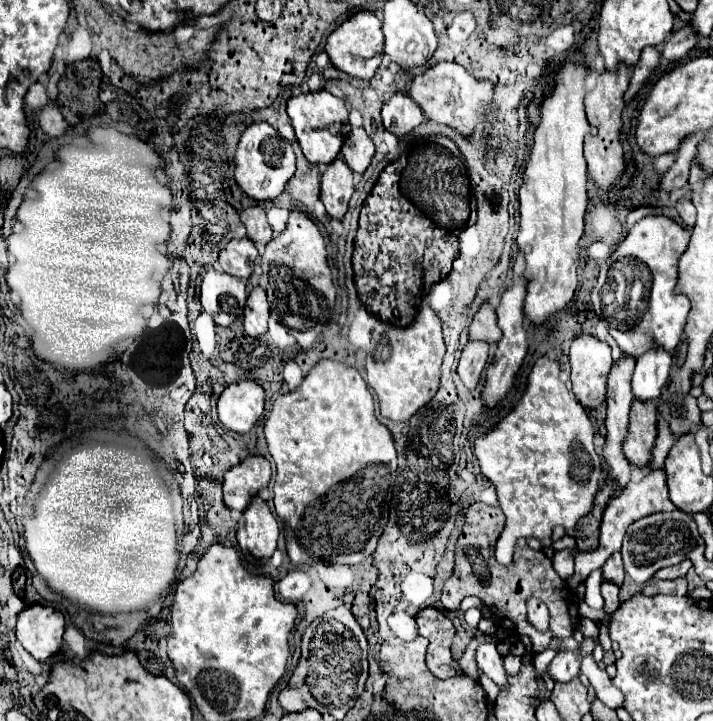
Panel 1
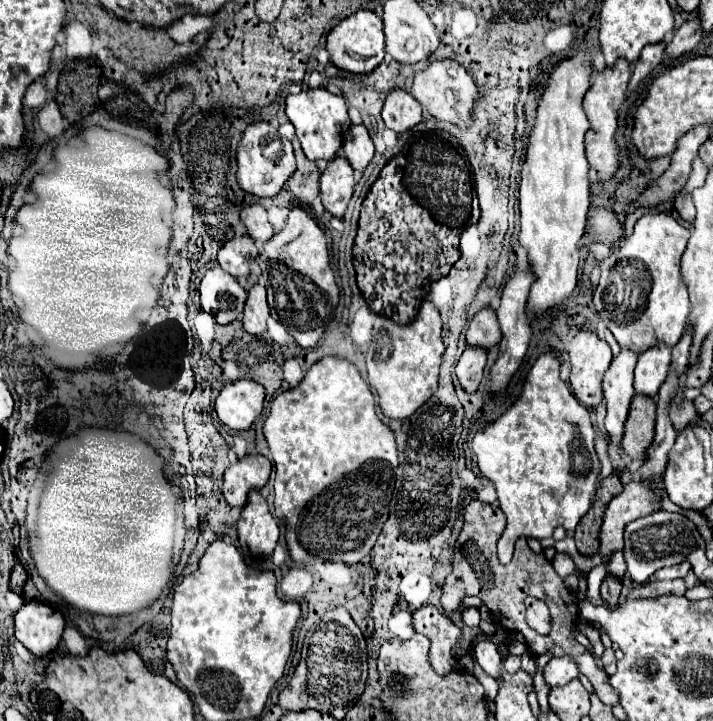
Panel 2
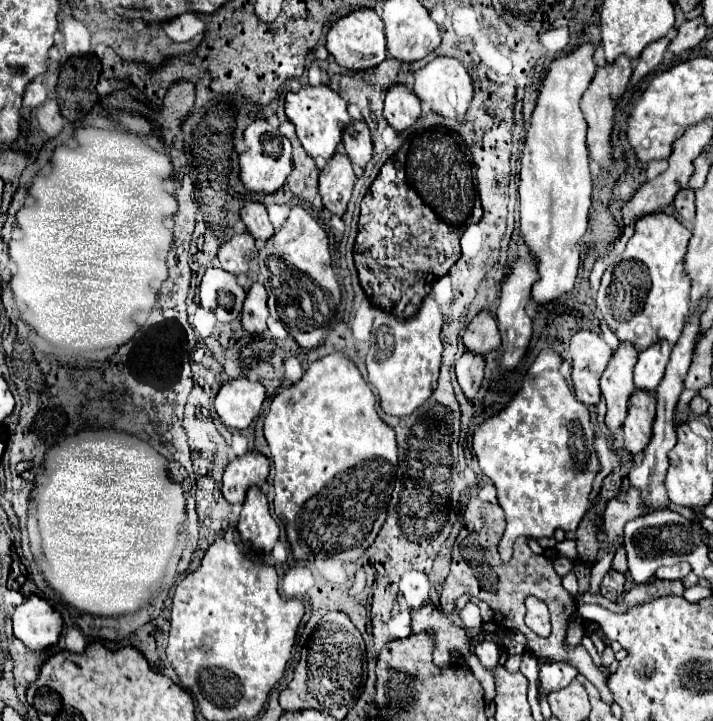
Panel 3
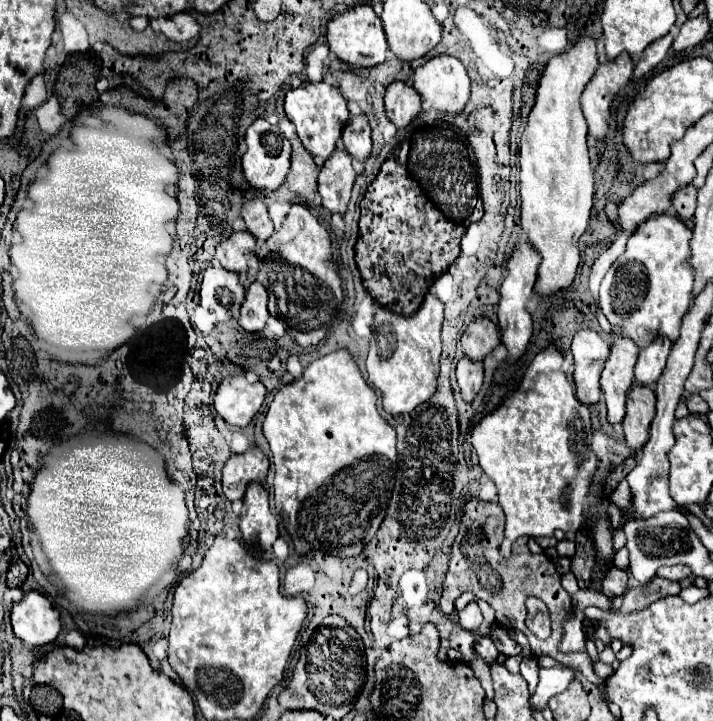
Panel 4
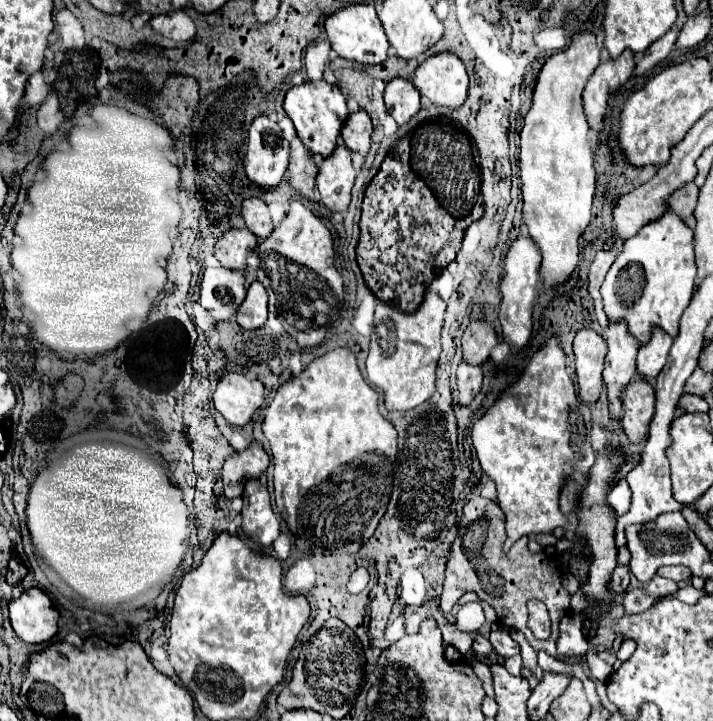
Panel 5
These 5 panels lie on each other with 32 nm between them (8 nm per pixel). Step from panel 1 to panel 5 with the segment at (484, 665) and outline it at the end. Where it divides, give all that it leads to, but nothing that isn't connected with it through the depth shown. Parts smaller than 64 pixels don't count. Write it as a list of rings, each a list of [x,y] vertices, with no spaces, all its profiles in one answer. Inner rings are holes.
[[[474,634],[474,644],[472,644],[472,650],[476,652],[476,654],[480,654],[480,656],[488,656],[488,654],[492,654],[494,652],[494,648],[492,648],[492,644],[482,636],[482,634]]]

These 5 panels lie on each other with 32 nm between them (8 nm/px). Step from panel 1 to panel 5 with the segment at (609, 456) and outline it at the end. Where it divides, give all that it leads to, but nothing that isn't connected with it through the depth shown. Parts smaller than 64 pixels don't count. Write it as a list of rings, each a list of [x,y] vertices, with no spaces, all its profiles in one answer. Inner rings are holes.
[[[608,320],[608,326],[604,328],[604,338],[608,342],[604,384],[608,386],[610,412],[614,418],[620,418],[620,392],[636,374],[636,354],[640,346],[636,344],[636,338],[628,332],[624,320]]]

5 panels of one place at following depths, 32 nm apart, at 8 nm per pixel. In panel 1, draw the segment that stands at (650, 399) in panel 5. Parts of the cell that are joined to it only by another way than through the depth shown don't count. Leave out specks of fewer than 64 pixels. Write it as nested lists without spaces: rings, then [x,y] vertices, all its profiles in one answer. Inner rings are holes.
[[[632,402],[628,436],[624,440],[624,454],[632,464],[638,464],[640,468],[648,466],[650,462],[650,448],[654,446],[656,438],[656,422],[656,402]]]

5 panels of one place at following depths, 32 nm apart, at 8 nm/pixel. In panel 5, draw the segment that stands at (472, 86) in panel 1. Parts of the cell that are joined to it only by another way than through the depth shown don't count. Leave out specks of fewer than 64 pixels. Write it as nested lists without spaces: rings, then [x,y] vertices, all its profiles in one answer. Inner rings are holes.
[[[436,52],[414,72],[412,82],[436,106],[458,108],[466,100],[468,74],[464,62],[452,52]]]

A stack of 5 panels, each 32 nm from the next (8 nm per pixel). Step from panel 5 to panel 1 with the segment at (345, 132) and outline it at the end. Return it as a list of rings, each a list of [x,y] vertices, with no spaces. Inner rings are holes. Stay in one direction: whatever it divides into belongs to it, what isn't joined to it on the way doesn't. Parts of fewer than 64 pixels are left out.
[[[362,126],[360,128],[352,128],[350,134],[348,134],[348,140],[344,142],[344,148],[342,148],[344,162],[354,172],[362,174],[368,168],[372,156],[374,156],[374,142],[366,134],[366,130]]]

